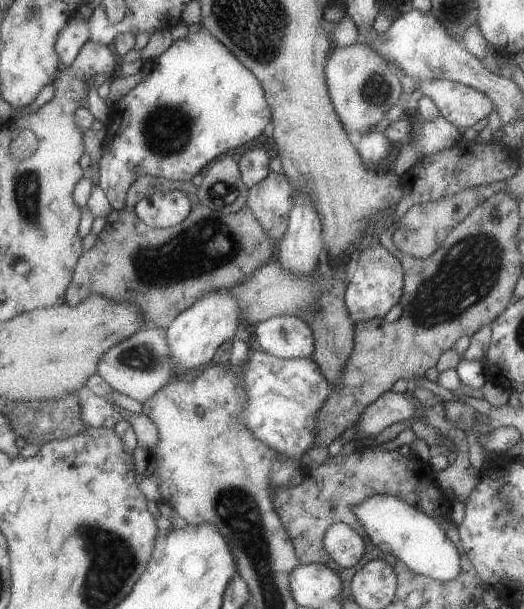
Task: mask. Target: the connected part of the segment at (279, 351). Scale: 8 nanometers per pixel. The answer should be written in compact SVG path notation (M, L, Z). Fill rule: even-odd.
M297 316L272 317L253 327L259 346L278 358L299 359L314 354L312 329Z

